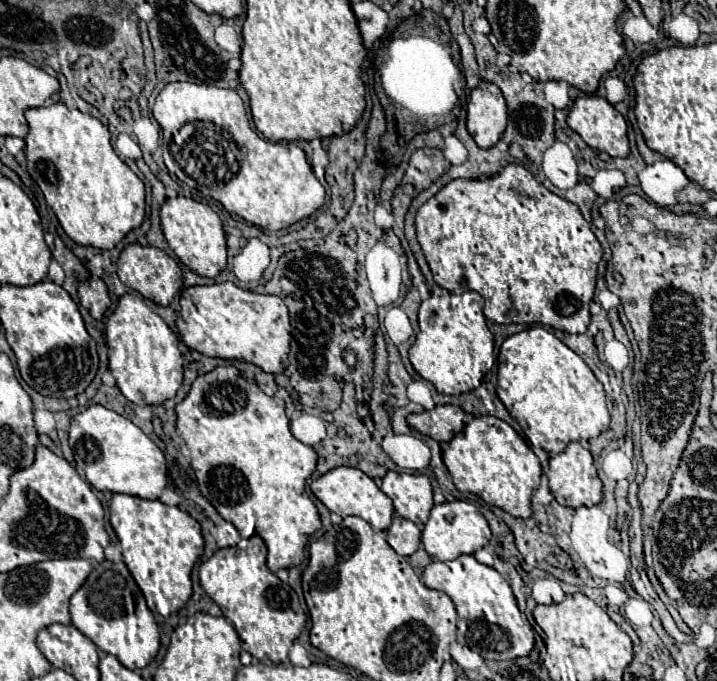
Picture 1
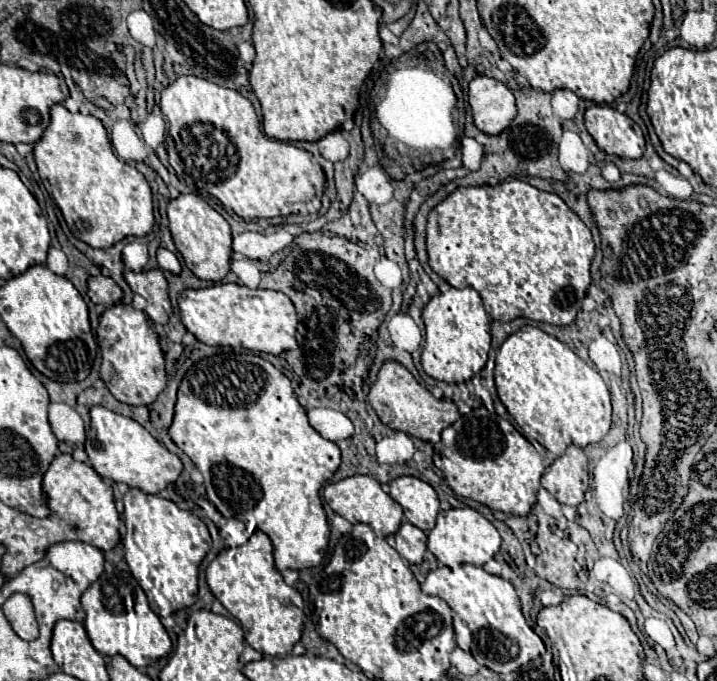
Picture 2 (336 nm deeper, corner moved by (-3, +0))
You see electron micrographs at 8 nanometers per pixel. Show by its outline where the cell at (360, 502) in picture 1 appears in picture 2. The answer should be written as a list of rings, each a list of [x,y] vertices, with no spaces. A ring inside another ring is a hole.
[[[353,475],[335,483],[329,483],[323,489],[323,499],[327,501],[327,505],[339,513],[341,517],[345,517],[351,523],[367,523],[369,527],[373,527],[373,531],[377,535],[393,535],[397,533],[401,521],[403,521],[403,509],[397,501],[393,501],[383,489],[381,483],[375,481],[369,475]]]

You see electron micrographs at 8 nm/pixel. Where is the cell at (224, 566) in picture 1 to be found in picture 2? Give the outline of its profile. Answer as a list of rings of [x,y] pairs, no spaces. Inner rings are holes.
[[[255,531],[241,547],[221,551],[205,573],[211,593],[239,619],[247,645],[265,657],[291,653],[303,631],[303,597],[295,587],[289,587],[275,569],[273,545],[263,531]]]

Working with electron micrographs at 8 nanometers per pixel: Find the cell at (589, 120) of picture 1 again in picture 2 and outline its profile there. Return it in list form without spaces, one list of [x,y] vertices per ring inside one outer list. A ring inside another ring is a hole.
[[[591,105],[585,111],[585,127],[607,155],[637,159],[645,151],[641,127],[609,105]]]

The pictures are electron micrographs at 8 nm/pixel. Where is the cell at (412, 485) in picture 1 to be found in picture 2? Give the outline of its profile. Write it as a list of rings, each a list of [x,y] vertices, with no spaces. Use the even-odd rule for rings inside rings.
[[[411,475],[397,477],[389,485],[389,495],[403,507],[407,521],[429,533],[435,527],[435,519],[439,513],[437,491],[427,481]]]

